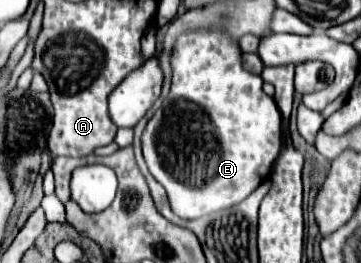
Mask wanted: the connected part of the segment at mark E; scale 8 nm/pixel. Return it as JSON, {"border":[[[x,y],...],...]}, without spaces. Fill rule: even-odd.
{"border":[[[190,31],[178,37],[172,53],[172,89],[148,121],[142,151],[154,179],[166,189],[172,211],[182,219],[198,219],[244,201],[268,175],[282,149],[282,115],[262,91],[262,77],[244,71],[240,47],[226,31]]]}

